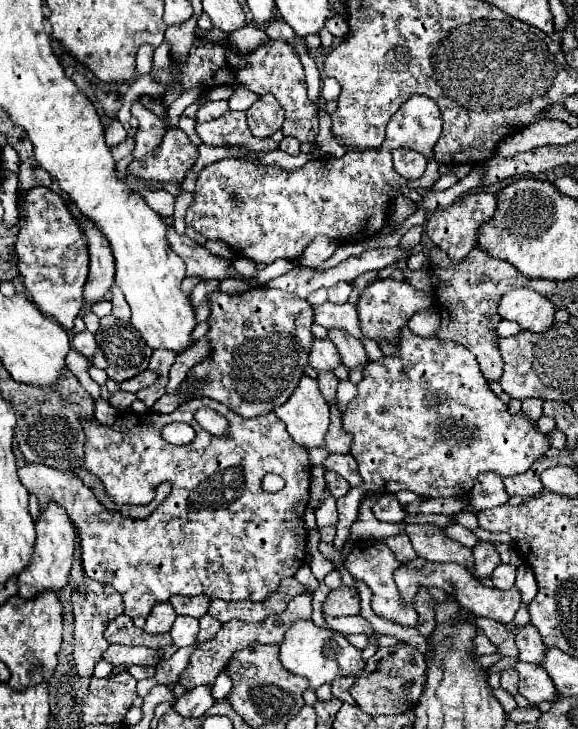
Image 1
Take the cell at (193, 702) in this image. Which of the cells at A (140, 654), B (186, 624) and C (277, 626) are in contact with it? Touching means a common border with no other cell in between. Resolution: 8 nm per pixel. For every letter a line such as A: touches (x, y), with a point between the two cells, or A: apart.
A: apart
B: apart
C: touches (199, 685)

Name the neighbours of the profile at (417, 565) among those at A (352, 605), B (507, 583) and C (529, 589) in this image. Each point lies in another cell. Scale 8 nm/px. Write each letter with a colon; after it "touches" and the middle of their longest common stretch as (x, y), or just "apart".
A: apart
B: touches (503, 590)
C: touches (519, 594)

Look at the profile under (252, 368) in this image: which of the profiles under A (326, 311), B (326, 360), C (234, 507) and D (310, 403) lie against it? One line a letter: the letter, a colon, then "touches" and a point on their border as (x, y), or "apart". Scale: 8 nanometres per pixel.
A: touches (313, 314)
B: touches (309, 351)
C: touches (229, 408)
D: touches (291, 393)

